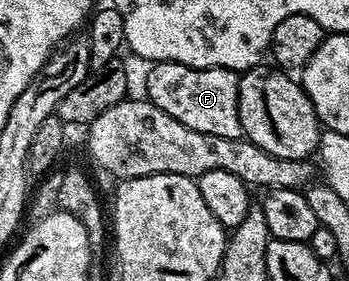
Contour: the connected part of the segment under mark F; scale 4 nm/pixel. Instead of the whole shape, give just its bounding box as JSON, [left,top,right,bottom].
[145,62,243,138]

